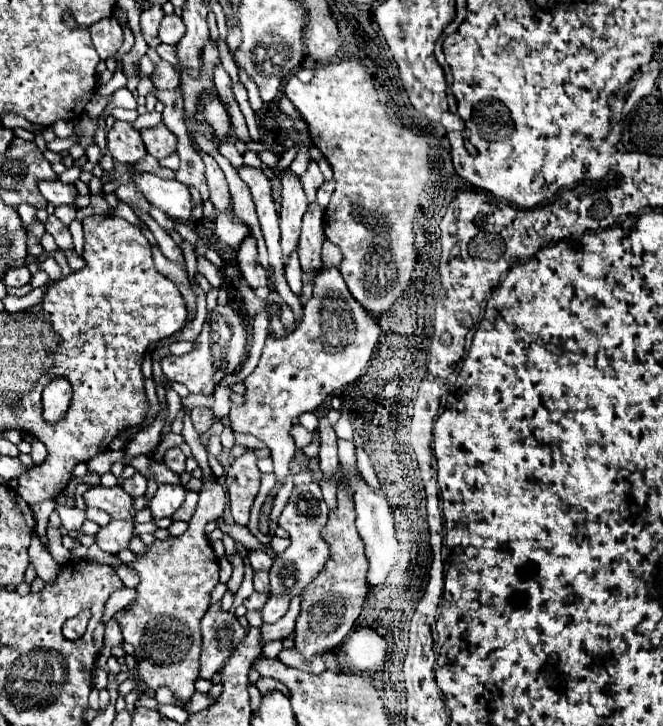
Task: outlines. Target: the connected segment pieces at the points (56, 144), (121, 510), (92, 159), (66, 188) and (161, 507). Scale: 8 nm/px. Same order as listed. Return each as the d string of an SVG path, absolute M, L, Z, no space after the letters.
M72 135L72 137L68 137L68 139L54 139L54 141L50 141L50 143L46 143L46 147L50 149L50 151L56 151L56 153L60 153L60 151L64 151L64 149L70 149L72 145L76 145L76 135Z
M96 485L84 493L84 503L90 507L98 507L112 515L112 519L134 519L134 499L126 495L122 487L102 487Z
M97 144L91 145L87 149L87 156L88 161L85 165L81 167L83 171L92 171L94 166L97 164L97 162L100 159L100 148Z
M60 179L54 181L42 181L40 183L40 193L44 195L44 199L56 207L60 205L72 205L78 191L72 183L62 183Z
M158 485L156 495L148 503L148 507L152 509L152 517L172 517L172 513L184 503L184 495L186 491L180 485Z

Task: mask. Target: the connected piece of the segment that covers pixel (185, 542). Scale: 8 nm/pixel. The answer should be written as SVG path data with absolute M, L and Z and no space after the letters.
M186 413L182 421L182 437L204 471L198 507L186 533L180 537L168 537L166 541L154 541L148 545L146 553L138 553L136 561L128 563L128 567L138 573L140 583L136 585L136 599L118 611L114 619L122 629L124 641L132 643L136 649L140 683L150 691L166 685L180 701L190 701L190 697L196 693L194 681L198 679L200 669L200 619L208 611L210 591L218 583L218 559L210 547L204 525L222 515L226 507L226 491L220 483L214 483L206 449L200 445L200 435L192 425L190 415Z

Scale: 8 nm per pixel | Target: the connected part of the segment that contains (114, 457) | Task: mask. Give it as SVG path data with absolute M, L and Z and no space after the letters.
M112 449L102 451L102 453L98 453L92 461L88 461L88 473L104 475L104 473L108 473L108 471L110 471L112 463L114 463L114 461L118 461L120 457L122 457L122 449L118 449L118 451L112 451Z

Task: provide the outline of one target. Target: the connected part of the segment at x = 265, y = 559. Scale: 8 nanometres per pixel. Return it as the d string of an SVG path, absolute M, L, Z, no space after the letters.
M250 549L250 551L246 553L246 557L248 557L248 561L250 561L250 565L252 565L254 571L260 571L260 569L270 571L270 567L272 567L272 557L270 557L266 551Z

